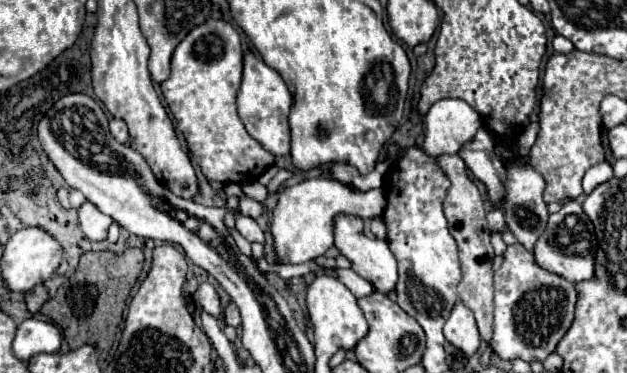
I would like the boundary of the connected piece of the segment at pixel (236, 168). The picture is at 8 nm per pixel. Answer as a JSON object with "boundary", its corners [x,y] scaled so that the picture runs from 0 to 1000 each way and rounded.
{"boundary":[[[332,51],[329,62],[309,72],[297,105],[281,126],[274,147],[274,196],[271,206],[255,228],[262,265],[274,298],[274,308],[284,324],[287,351],[297,367],[303,410],[313,421],[322,464],[332,475],[332,485],[351,485],[351,491],[380,491],[392,496],[411,480],[431,442],[437,442],[437,416],[424,405],[408,373],[402,373],[380,303],[376,303],[376,249],[386,212],[386,121],[383,94],[364,56]]]}

